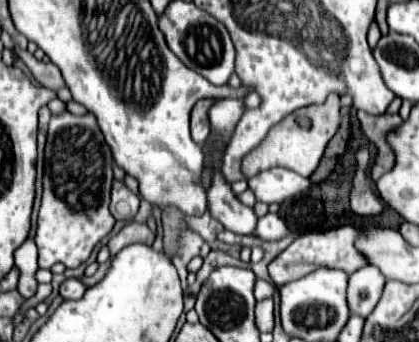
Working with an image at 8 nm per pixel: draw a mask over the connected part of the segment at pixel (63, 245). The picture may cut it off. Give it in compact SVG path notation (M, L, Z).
M72 113L52 117L44 155L44 191L34 237L42 269L50 269L54 263L64 263L66 267L86 263L96 243L112 231L116 221L110 213L112 165L112 153L92 113L84 117Z

